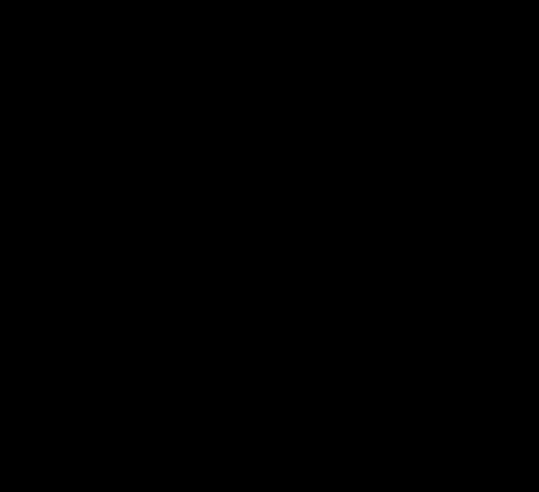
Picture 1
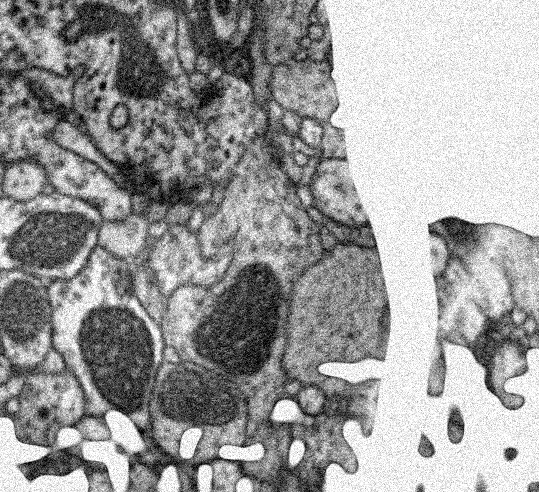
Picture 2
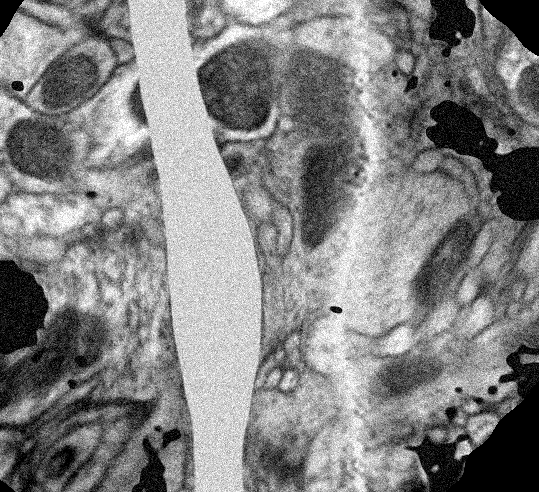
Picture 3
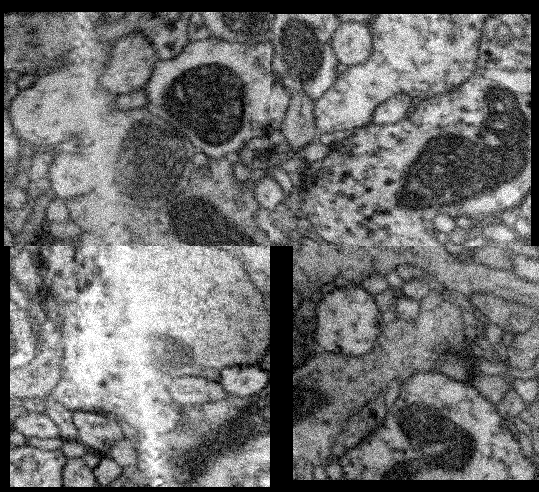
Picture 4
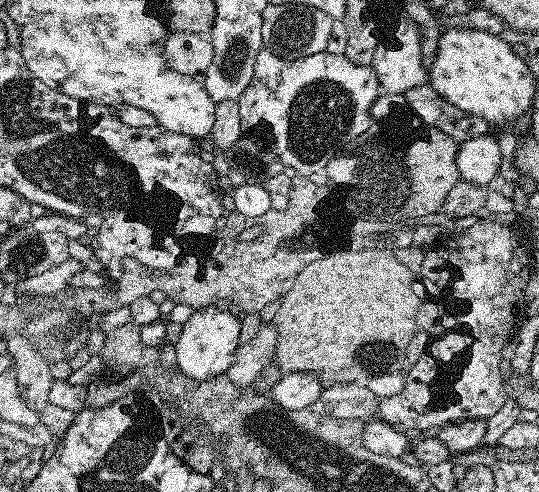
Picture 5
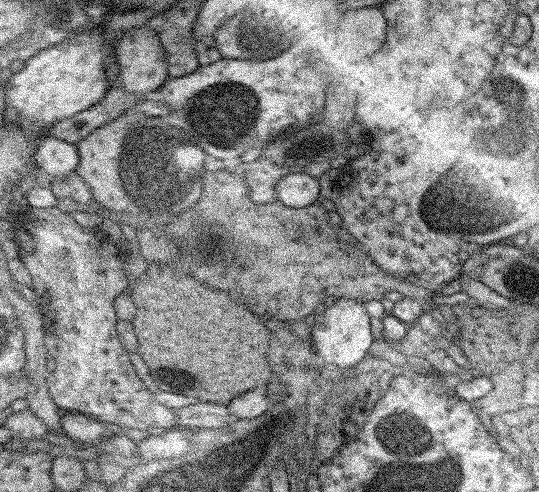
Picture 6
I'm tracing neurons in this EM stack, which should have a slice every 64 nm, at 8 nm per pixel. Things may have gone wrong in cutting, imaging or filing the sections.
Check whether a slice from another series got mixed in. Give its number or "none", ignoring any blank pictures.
none

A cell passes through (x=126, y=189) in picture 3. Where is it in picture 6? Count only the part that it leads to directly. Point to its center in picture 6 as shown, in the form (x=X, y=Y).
(x=341, y=101)

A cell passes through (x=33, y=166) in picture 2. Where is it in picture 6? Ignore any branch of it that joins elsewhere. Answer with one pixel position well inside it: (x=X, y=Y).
(x=360, y=33)

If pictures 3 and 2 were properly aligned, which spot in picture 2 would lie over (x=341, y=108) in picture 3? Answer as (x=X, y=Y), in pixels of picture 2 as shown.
(x=212, y=392)

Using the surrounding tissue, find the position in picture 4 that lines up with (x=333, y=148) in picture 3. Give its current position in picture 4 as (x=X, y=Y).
(x=182, y=203)

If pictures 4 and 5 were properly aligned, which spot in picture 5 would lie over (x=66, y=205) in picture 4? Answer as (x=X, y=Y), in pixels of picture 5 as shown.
(x=485, y=199)

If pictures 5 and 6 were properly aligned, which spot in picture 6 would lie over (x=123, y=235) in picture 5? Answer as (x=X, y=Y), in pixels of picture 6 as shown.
(x=434, y=253)

